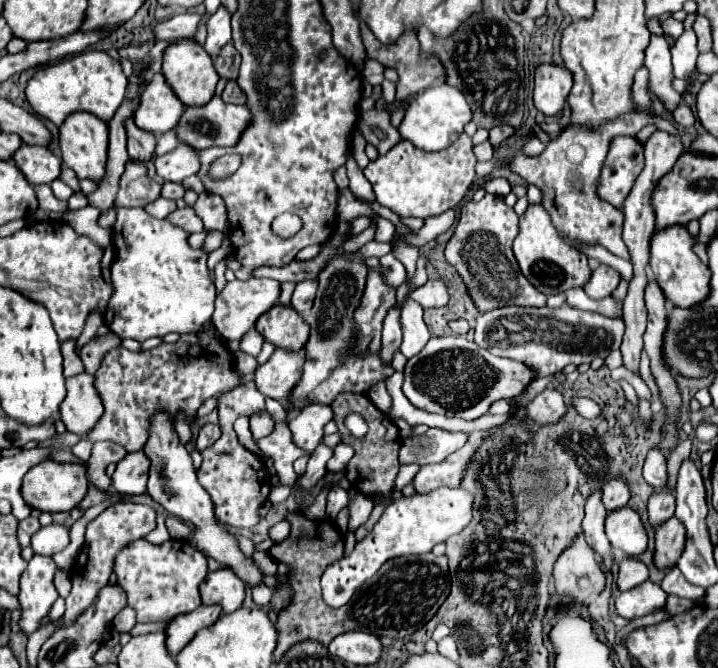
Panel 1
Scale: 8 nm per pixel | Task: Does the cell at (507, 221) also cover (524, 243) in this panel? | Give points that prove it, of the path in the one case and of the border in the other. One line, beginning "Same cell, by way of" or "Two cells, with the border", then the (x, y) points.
Two cells, with the border (519, 217), (518, 234), (512, 243), (513, 254), (517, 259), (517, 264), (523, 276), (539, 292), (548, 297)

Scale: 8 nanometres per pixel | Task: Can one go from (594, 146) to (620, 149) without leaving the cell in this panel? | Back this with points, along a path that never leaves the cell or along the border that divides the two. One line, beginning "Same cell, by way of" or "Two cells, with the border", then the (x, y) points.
Two cells, with the border (622, 209), (618, 209), (613, 204), (609, 204), (600, 196), (597, 196), (596, 183), (608, 154), (611, 140), (617, 136), (636, 137)

